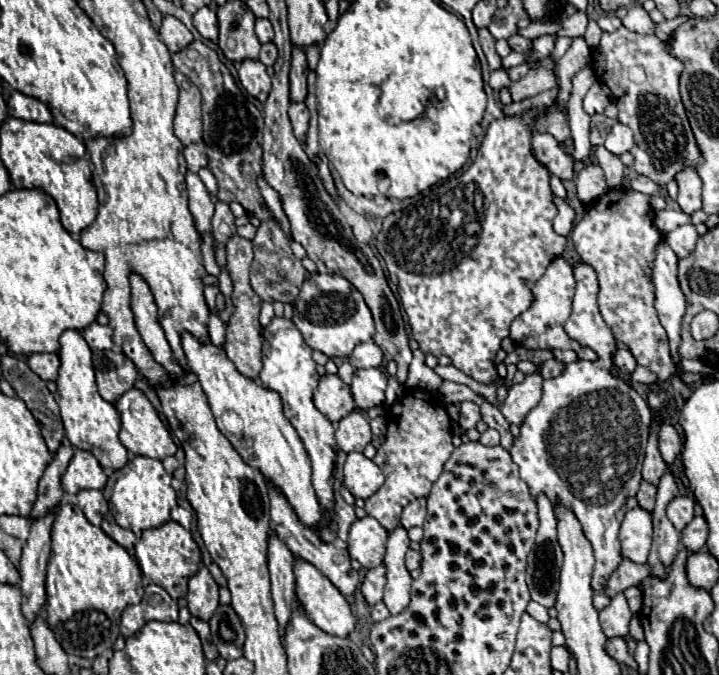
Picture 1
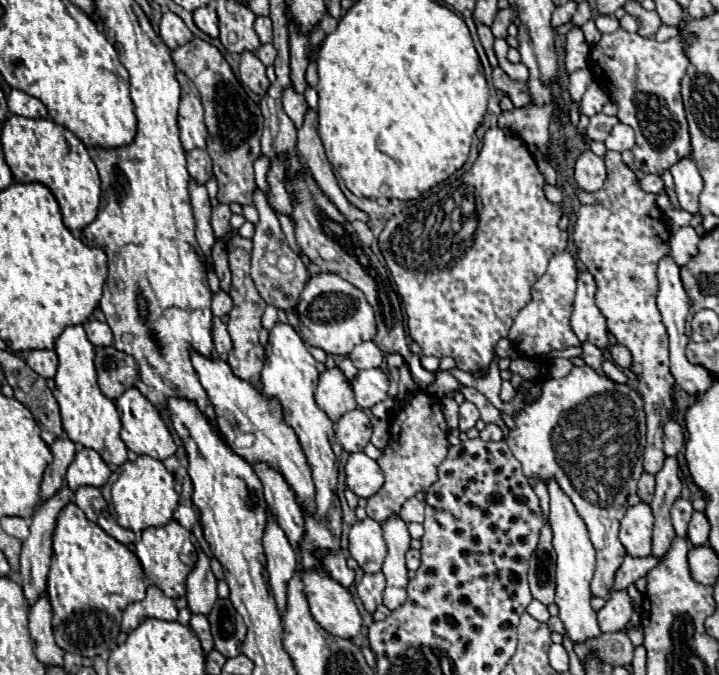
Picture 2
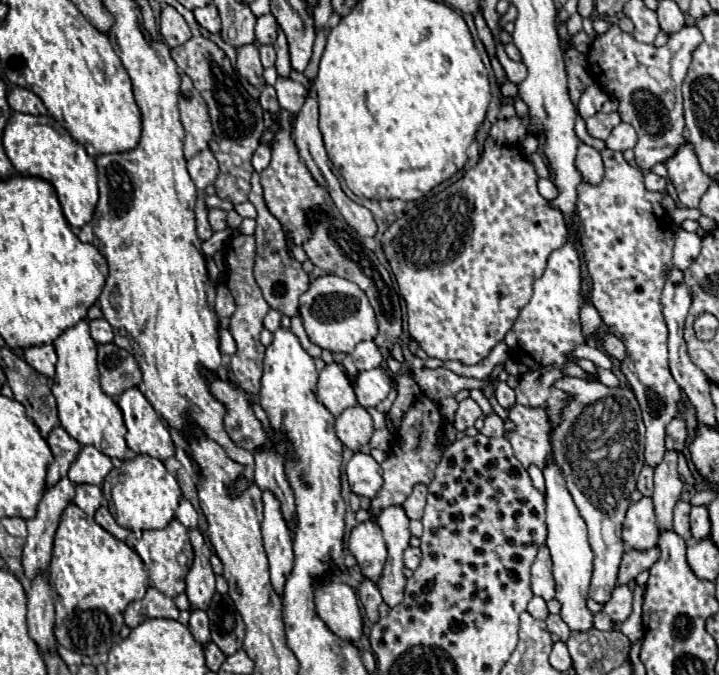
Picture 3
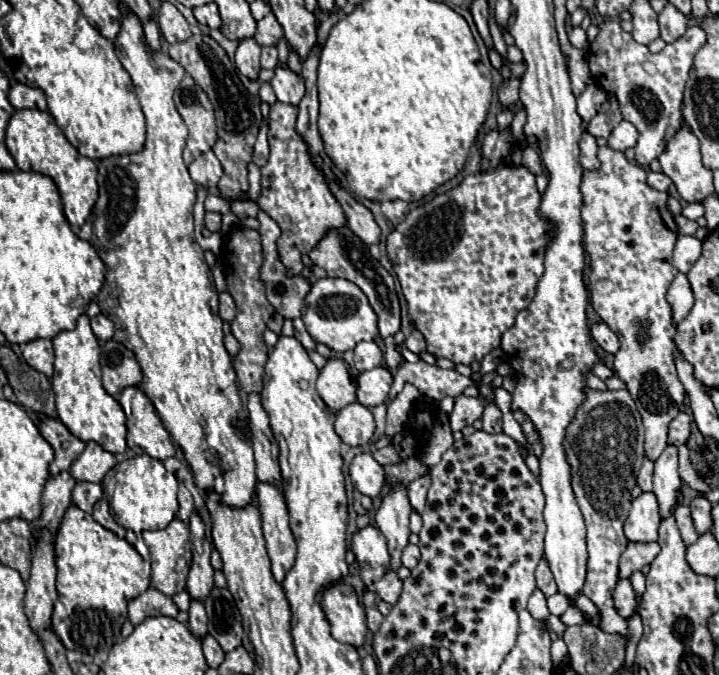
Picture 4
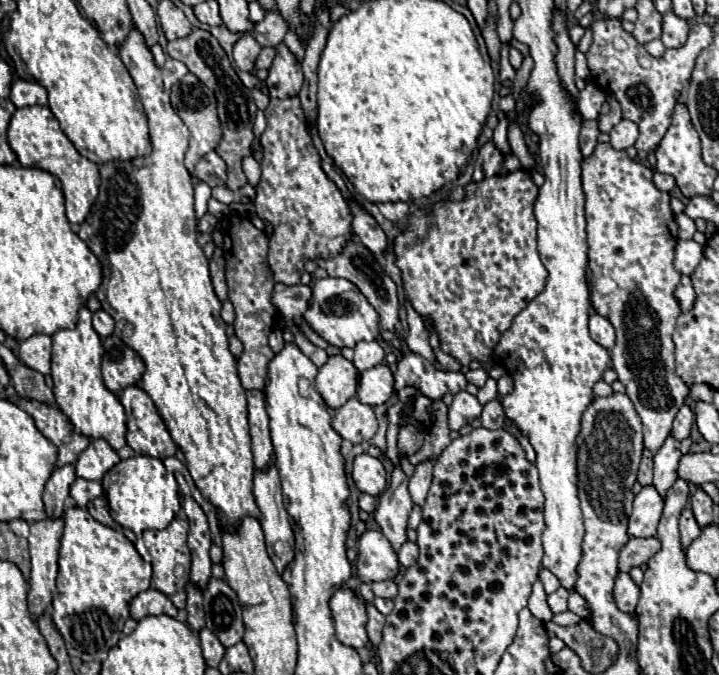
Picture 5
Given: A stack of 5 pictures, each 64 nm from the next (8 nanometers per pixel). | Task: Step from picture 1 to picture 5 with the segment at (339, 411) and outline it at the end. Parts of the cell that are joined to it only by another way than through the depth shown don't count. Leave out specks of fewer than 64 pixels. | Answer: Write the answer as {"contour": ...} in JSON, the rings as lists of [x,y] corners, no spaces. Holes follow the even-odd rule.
{"contour":[[[330,356],[328,362],[318,370],[316,390],[322,394],[324,402],[330,408],[340,408],[344,400],[356,396],[358,370],[344,356]]]}

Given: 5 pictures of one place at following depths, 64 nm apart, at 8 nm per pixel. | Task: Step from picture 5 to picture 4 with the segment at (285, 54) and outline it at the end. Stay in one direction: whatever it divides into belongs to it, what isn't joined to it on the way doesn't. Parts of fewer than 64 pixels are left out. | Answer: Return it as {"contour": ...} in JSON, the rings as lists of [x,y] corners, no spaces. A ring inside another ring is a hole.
{"contour":[[[276,66],[274,78],[270,80],[270,86],[280,102],[298,104],[304,96],[304,78],[296,72],[292,72],[288,66]]]}

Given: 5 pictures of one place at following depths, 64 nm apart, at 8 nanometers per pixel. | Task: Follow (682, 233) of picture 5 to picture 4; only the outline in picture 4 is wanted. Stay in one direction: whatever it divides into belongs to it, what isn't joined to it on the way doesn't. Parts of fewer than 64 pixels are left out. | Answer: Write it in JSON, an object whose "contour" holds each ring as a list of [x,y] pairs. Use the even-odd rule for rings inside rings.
{"contour":[[[678,214],[678,216],[674,216],[674,218],[676,218],[676,224],[678,224],[678,232],[680,232],[680,234],[694,234],[694,232],[698,230],[698,224],[696,224],[694,220],[684,218],[682,214]]]}

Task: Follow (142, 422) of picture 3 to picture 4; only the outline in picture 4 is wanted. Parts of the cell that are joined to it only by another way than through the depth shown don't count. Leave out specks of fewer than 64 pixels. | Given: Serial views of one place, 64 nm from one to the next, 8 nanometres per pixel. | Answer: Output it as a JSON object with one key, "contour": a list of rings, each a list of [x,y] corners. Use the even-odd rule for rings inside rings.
{"contour":[[[138,386],[126,388],[120,394],[120,404],[126,416],[126,442],[130,450],[144,452],[156,460],[174,456],[176,450],[168,430],[162,426],[150,398]]]}

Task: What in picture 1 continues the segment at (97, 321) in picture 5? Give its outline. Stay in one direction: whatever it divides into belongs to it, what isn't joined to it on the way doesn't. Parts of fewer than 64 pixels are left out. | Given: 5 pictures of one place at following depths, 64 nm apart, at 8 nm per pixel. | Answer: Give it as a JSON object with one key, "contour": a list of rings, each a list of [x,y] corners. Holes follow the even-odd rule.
{"contour":[[[92,322],[84,328],[84,338],[92,350],[110,350],[114,346],[112,342],[112,328],[100,326],[98,322]]]}

